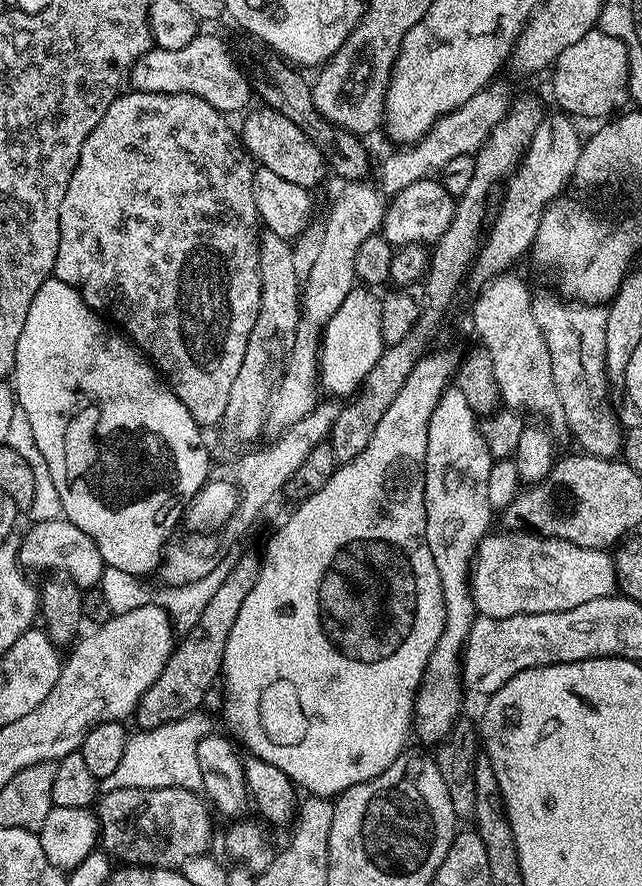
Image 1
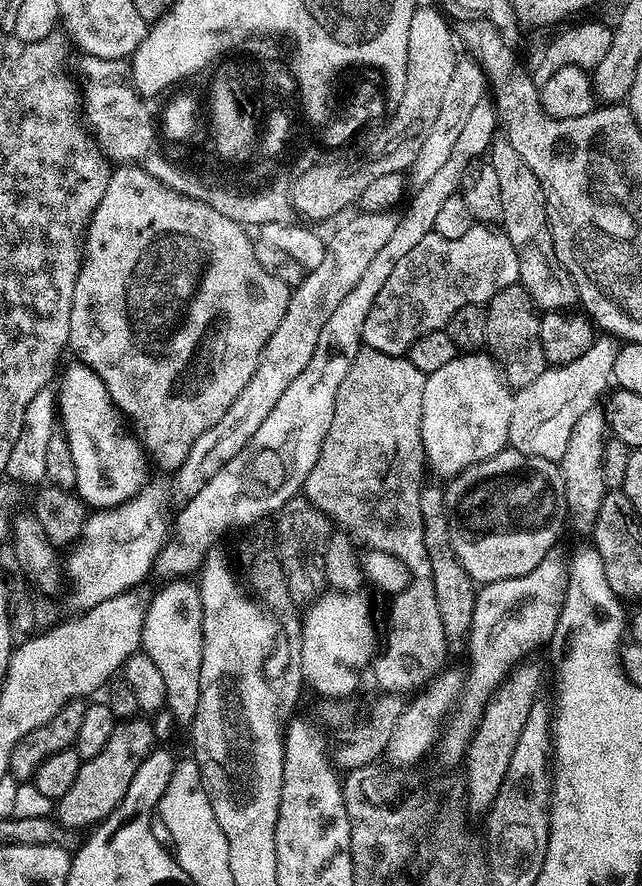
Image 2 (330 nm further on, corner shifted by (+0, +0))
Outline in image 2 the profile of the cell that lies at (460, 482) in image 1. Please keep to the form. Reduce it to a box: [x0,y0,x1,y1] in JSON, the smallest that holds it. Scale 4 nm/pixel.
[422,350,513,478]

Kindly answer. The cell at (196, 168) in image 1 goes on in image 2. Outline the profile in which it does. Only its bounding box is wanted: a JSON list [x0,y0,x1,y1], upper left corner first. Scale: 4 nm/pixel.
[68,162,290,474]

